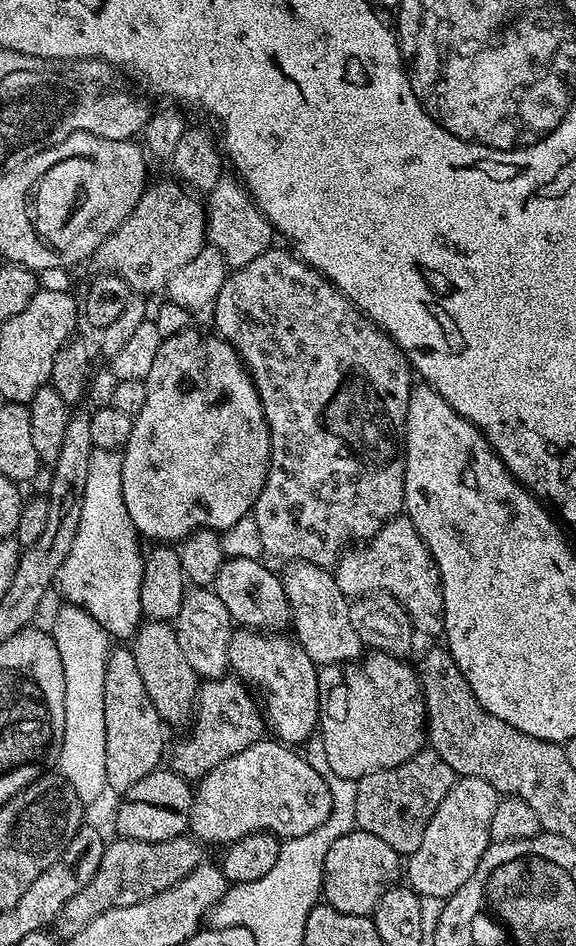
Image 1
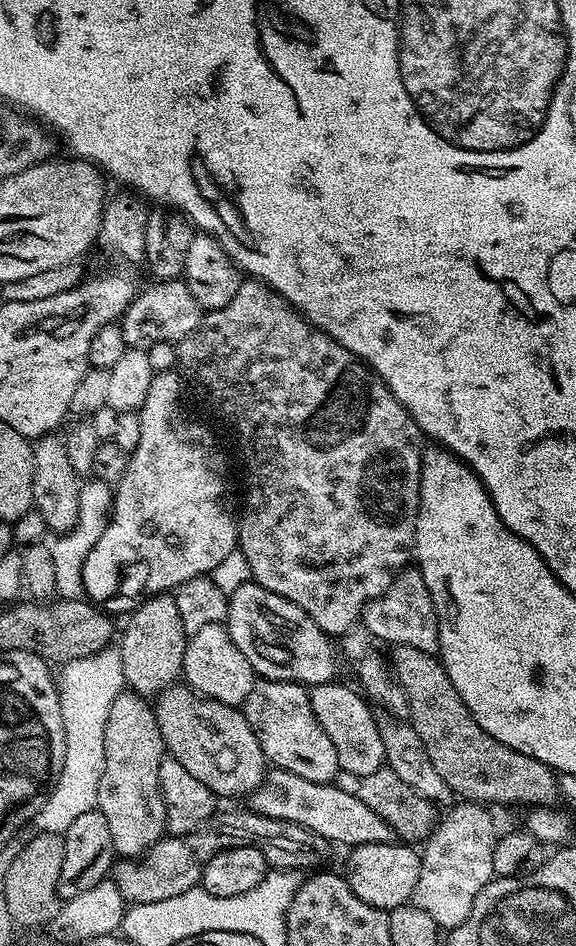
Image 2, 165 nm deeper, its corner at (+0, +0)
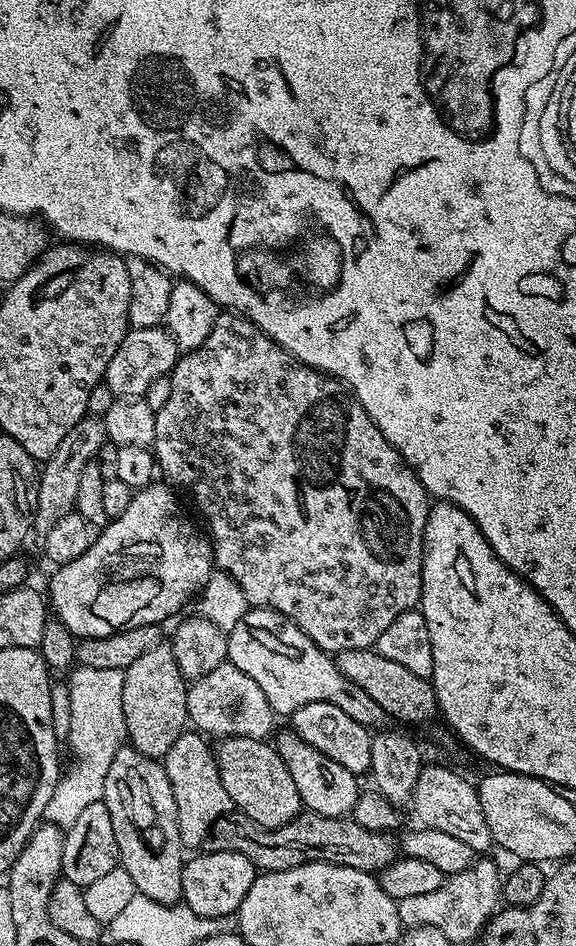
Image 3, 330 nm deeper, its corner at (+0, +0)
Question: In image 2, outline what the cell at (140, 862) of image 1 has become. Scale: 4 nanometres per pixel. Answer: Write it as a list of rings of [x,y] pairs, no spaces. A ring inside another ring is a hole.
[[[248,806],[228,808],[225,812],[223,810],[213,812],[211,818],[194,832],[187,832],[184,836],[165,835],[164,839],[159,840],[149,852],[145,852],[142,858],[117,859],[110,873],[110,879],[118,886],[122,898],[129,905],[162,902],[162,898],[174,898],[174,894],[186,894],[186,890],[197,887],[206,870],[206,862],[210,862],[210,858],[214,858],[214,854],[242,846],[254,846],[258,850],[262,850],[268,865],[276,870],[305,870],[304,868],[316,870],[323,865],[320,863],[327,858],[330,842],[326,838],[314,834],[314,830],[306,830],[306,826],[298,826],[298,822],[286,822],[278,818],[263,816],[252,811]]]

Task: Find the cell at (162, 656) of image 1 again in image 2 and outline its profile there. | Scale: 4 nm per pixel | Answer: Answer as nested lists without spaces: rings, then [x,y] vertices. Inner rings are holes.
[[[175,682],[159,692],[154,707],[167,755],[181,763],[217,798],[251,797],[252,791],[264,780],[266,761],[250,722],[246,722],[243,711],[237,705],[211,700],[188,687],[187,683]]]

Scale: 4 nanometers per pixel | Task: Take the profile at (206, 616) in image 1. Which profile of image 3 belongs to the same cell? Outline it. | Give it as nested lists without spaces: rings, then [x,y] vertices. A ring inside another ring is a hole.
[[[227,662],[214,666],[210,674],[187,685],[186,710],[191,727],[208,738],[241,736],[262,740],[271,737],[274,732],[274,713],[258,682],[242,674],[238,666]]]

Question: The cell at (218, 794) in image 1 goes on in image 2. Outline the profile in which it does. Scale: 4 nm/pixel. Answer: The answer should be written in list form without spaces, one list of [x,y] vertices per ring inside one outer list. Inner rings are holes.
[[[272,768],[261,784],[252,791],[250,807],[252,811],[263,816],[286,822],[298,822],[298,826],[314,830],[314,834],[326,838],[329,842],[336,843],[337,840],[340,844],[348,844],[347,846],[393,843],[394,833],[391,826],[370,810],[355,791],[347,792],[338,785],[336,782],[310,782],[307,778],[298,778],[298,774],[290,774],[281,768]]]

